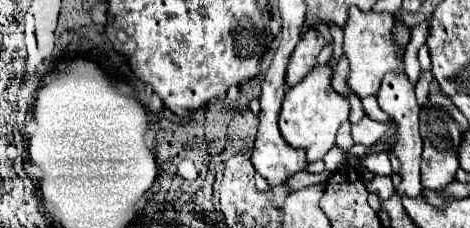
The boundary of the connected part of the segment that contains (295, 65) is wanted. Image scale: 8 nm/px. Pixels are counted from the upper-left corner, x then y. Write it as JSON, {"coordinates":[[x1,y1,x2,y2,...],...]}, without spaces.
{"coordinates":[[307,30,307,34,301,34,299,44,293,50,291,62,287,66,285,80,287,84,297,84,301,78,305,78,313,66,317,64,317,54,325,46,325,38,317,30]]}

